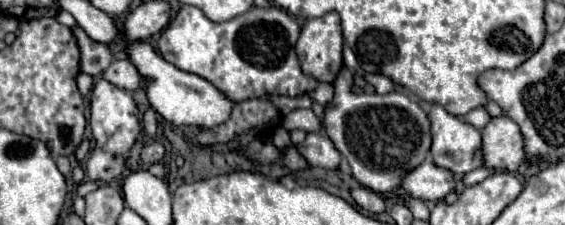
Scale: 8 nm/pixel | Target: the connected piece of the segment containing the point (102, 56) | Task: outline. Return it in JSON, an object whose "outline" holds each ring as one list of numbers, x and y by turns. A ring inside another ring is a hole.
{"outline":[[77,26,77,34,74,36,81,48,81,70,91,76,101,74,111,64,109,46,97,40,91,40,81,26]]}

